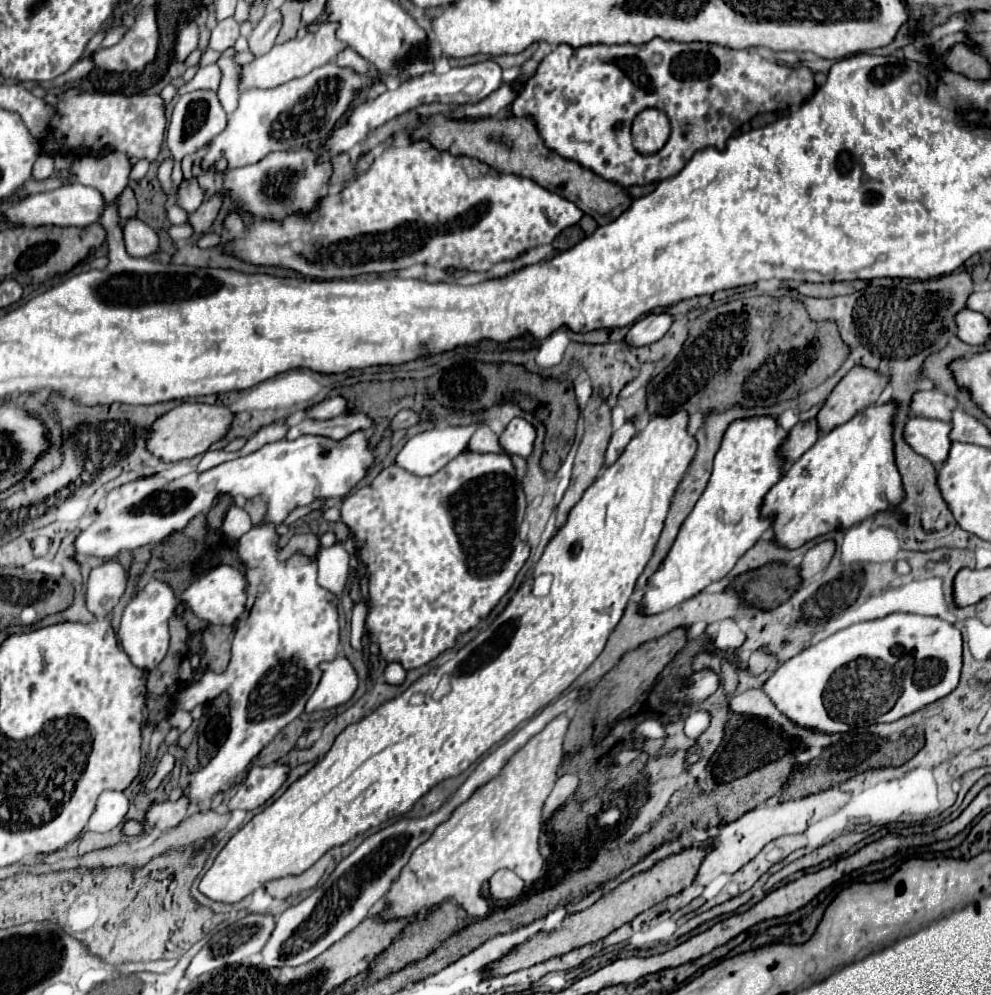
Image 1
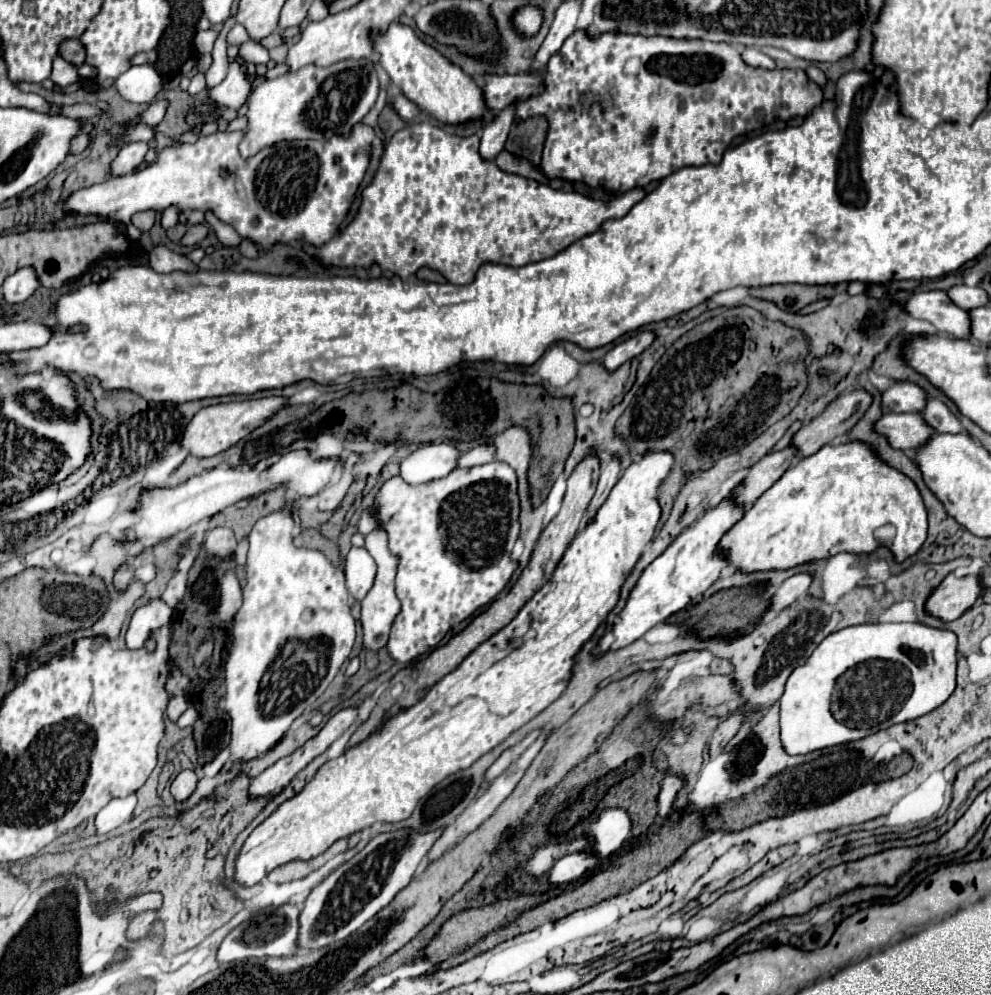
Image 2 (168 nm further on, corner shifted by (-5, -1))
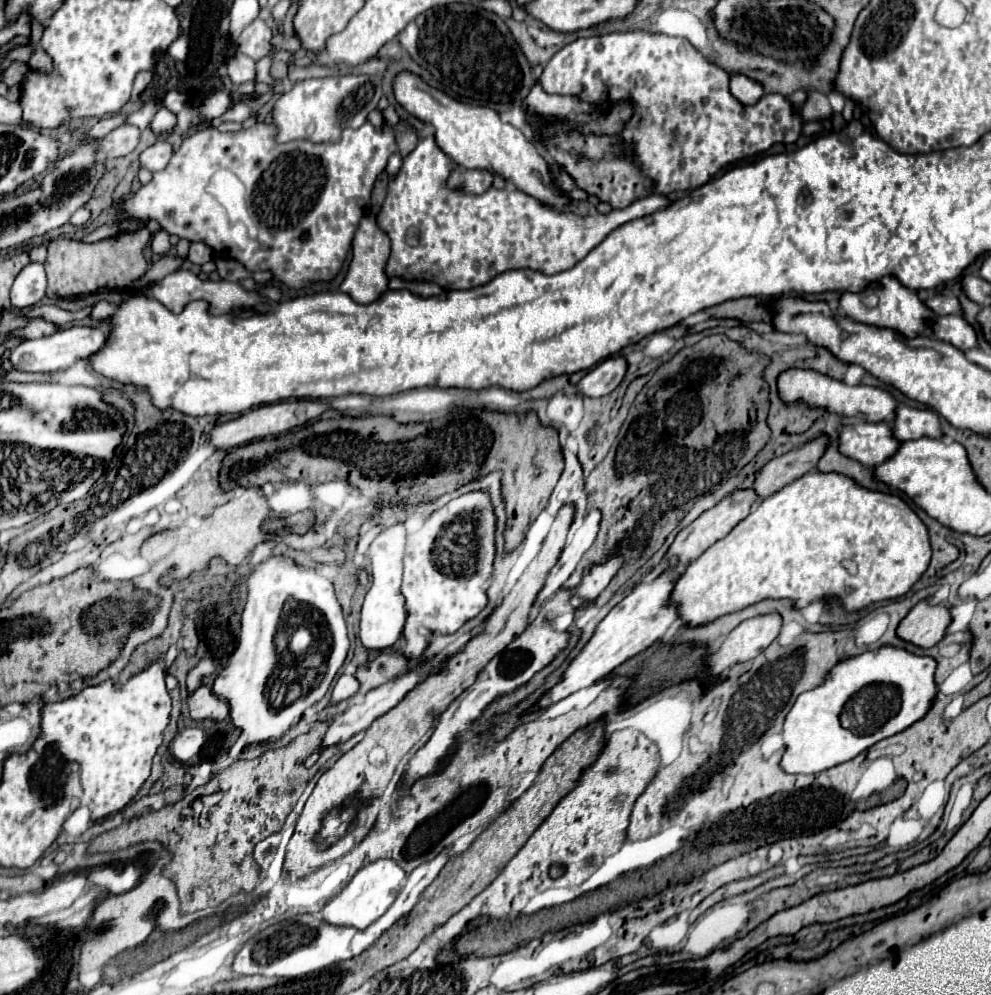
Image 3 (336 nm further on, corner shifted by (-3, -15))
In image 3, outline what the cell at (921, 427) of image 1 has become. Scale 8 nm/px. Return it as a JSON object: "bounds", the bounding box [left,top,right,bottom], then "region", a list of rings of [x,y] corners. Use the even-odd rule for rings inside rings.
{"bounds":[839,422,901,468],"region":[[[887,422],[877,424],[845,424],[841,428],[841,446],[839,450],[861,462],[863,466],[875,468],[895,454],[901,440],[891,436],[891,426]]]}

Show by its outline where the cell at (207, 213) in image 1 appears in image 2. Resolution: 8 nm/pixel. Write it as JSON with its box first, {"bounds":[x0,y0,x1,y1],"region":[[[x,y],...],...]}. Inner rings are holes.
{"bounds":[181,224,209,246],"region":[[[207,224],[189,226],[187,232],[185,232],[185,236],[181,238],[181,244],[183,246],[199,246],[207,238],[207,232],[209,232],[209,226]]]}

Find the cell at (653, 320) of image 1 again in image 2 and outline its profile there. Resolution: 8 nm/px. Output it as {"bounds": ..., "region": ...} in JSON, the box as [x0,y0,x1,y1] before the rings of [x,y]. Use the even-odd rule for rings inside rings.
{"bounds":[603,330,655,372],"region":[[[641,330],[639,334],[615,344],[603,358],[603,366],[607,372],[615,372],[621,364],[625,364],[627,360],[639,356],[645,348],[651,346],[651,342],[655,340],[655,334],[653,332],[647,332],[647,330]]]}

